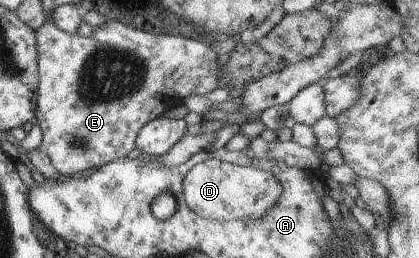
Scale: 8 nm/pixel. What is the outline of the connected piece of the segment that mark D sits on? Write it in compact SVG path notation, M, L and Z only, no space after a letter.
M219 159L197 163L181 180L187 206L199 216L215 221L255 221L261 219L282 195L276 176L268 170L242 167Z

